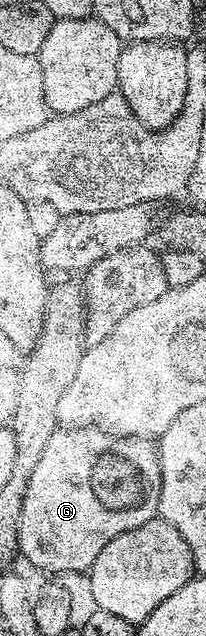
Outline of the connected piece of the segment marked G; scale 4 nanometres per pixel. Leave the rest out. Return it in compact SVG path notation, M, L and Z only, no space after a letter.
M100 426L58 430L54 438L50 438L50 446L46 446L26 486L22 518L18 524L19 555L25 556L34 567L44 572L87 573L98 554L102 554L102 550L106 550L106 546L118 538L118 534L138 530L138 526L146 526L146 522L157 519L161 494L160 454L149 441L117 438Z

